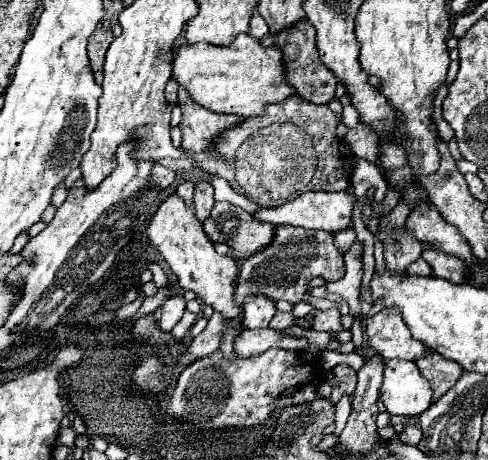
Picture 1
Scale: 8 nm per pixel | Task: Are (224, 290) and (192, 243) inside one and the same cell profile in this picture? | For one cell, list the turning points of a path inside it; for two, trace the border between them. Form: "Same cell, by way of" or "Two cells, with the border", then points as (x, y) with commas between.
Same cell, by way of (203, 267)

